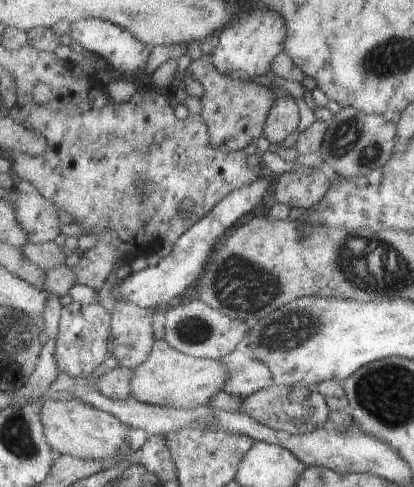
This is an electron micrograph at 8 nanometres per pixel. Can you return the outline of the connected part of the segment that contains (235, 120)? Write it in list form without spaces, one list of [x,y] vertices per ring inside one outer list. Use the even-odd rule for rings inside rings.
[[[213,53],[203,54],[201,59],[192,62],[187,71],[205,87],[201,117],[208,125],[212,144],[225,153],[252,150],[264,136],[269,116],[280,100],[275,91],[257,82],[242,82],[221,73],[215,65]]]

